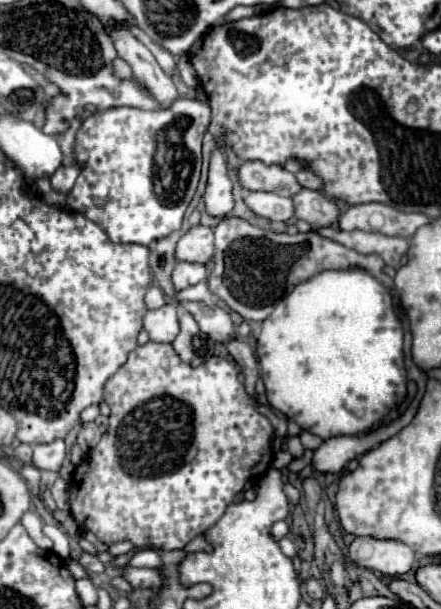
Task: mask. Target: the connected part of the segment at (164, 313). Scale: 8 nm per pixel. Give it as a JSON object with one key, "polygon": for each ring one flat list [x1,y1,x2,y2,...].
{"polygon":[[170,302,158,310,150,310,144,316,144,330,150,334,150,340,154,342,172,342,180,332,176,304]]}

